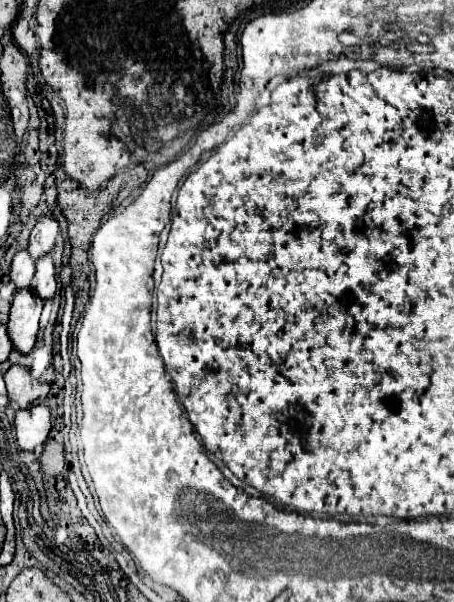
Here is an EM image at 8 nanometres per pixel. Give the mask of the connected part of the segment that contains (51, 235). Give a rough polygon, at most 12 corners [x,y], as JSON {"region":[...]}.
{"region":[[52,216],[38,218],[28,250],[34,258],[46,254],[58,236]]}

